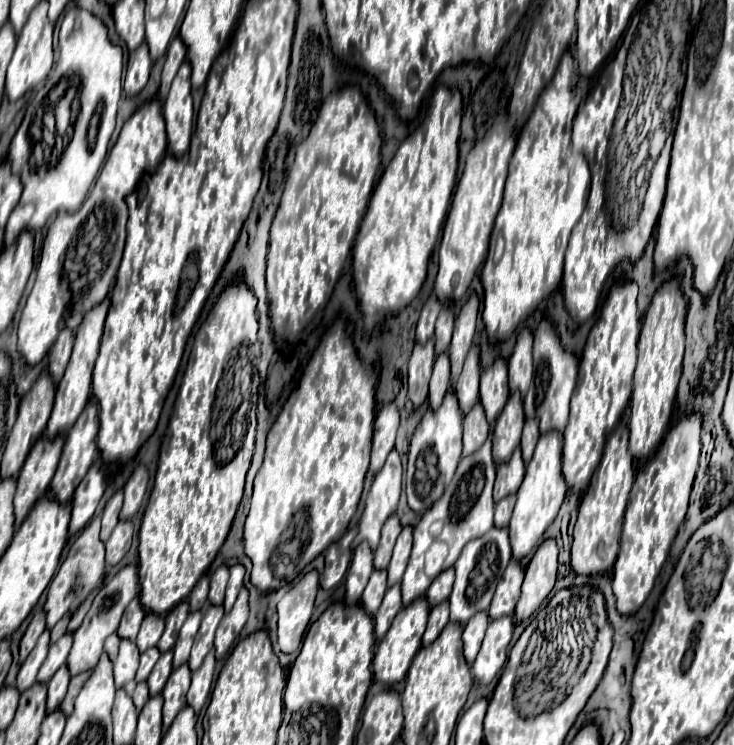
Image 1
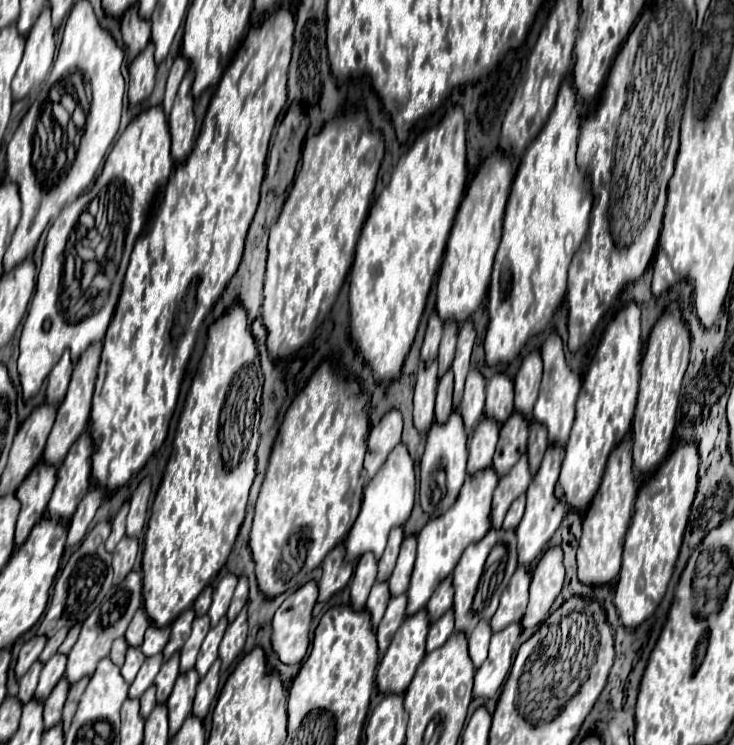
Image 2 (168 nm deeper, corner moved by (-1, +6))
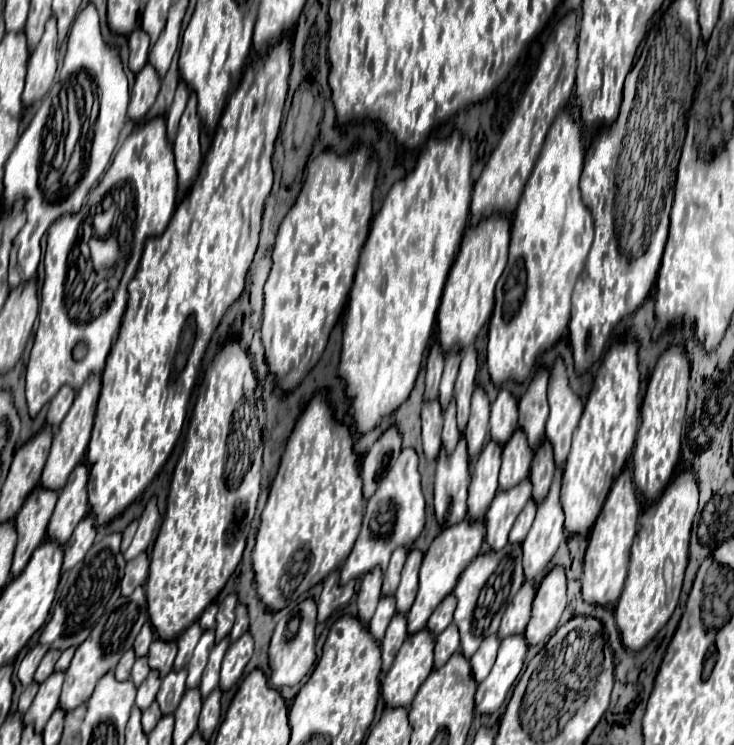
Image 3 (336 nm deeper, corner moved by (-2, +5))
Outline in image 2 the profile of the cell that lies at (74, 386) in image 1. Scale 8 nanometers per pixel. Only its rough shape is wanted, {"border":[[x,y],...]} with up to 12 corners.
{"border":[[102,344],[74,366],[44,462],[60,466],[88,428]]}

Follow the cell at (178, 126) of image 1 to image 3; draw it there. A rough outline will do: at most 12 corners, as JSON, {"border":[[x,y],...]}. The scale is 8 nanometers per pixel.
{"border":[[191,91],[173,143],[181,193],[201,165],[197,99]]}

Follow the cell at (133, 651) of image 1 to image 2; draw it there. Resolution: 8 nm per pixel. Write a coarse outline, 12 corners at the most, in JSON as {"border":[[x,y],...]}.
{"border":[[128,648],[122,676],[134,682],[146,656],[140,648]]}

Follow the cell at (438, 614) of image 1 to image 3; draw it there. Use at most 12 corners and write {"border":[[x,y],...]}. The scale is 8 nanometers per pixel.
{"border":[[457,625],[435,637],[435,667],[459,649]]}

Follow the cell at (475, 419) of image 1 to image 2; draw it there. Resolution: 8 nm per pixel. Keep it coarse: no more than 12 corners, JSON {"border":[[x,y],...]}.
{"border":[[490,418],[468,440],[468,474],[492,466],[500,426]]}

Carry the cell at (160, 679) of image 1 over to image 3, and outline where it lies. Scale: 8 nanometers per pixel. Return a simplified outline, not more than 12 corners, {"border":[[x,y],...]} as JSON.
{"border":[[171,671],[161,679],[157,703],[173,713],[185,691],[187,671]]}

